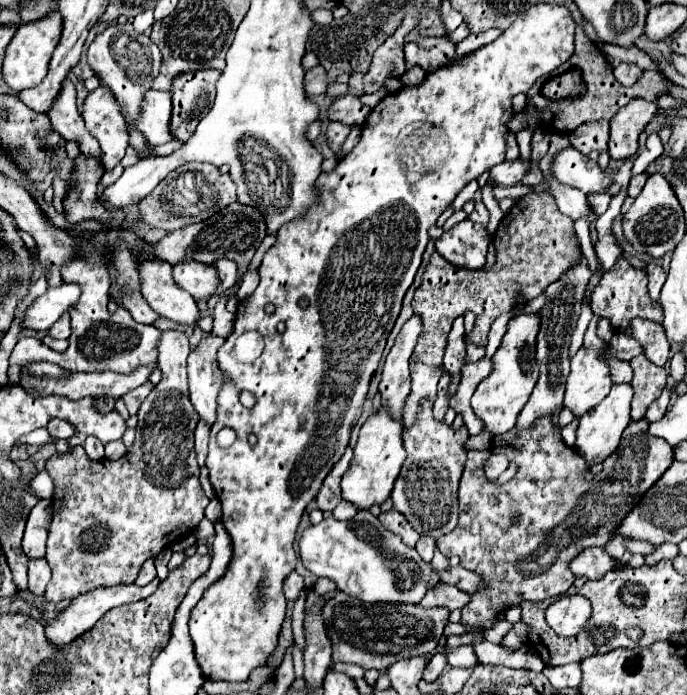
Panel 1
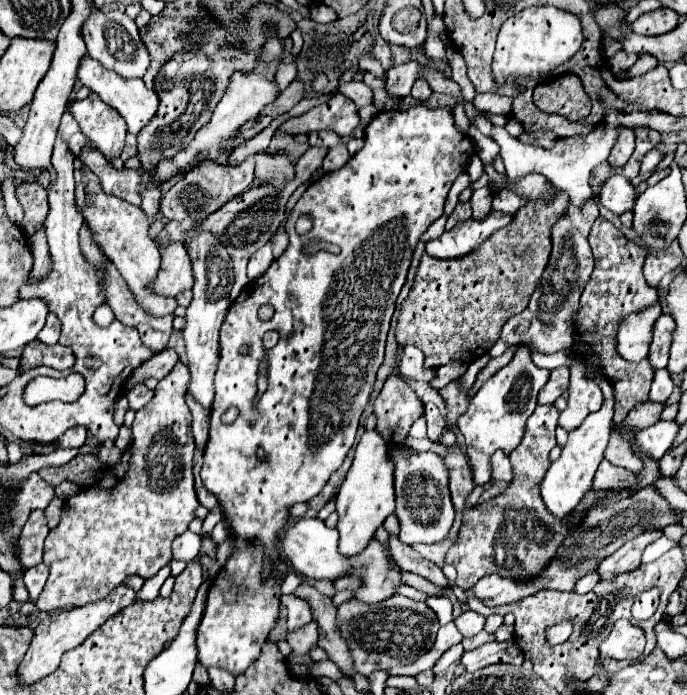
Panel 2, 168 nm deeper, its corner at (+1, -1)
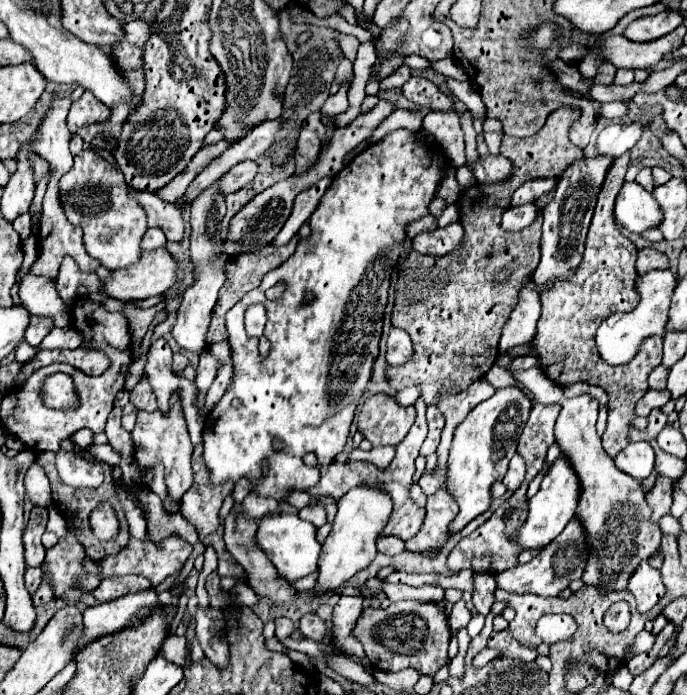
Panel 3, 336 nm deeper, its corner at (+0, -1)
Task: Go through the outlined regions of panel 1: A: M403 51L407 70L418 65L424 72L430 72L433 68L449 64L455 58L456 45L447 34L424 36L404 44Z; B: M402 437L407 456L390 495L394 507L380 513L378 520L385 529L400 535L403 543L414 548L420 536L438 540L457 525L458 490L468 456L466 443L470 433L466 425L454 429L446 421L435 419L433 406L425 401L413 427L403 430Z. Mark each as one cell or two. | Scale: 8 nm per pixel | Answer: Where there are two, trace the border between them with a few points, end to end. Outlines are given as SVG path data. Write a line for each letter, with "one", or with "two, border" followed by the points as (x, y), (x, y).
A: one
B: two, border (393, 509), (395, 508), (421, 535)

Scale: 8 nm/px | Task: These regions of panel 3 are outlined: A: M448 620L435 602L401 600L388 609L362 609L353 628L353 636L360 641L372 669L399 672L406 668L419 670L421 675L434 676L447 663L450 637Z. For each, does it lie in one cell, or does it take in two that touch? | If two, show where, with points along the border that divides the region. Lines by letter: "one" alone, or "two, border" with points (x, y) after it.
A: one

